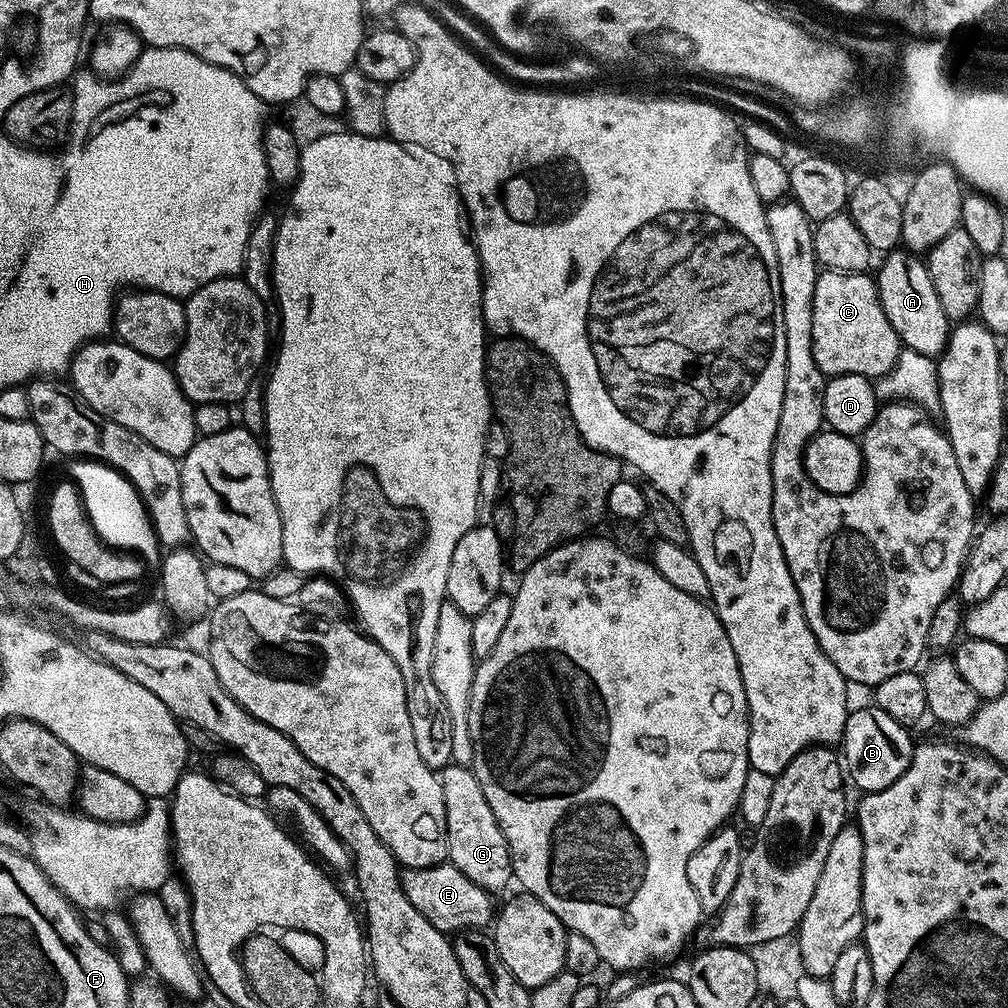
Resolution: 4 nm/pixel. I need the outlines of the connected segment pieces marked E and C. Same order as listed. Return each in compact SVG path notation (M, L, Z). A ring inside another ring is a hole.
M450 862L435 864L432 868L404 868L402 883L412 905L440 932L459 934L465 930L484 930L487 924L489 927L493 923L493 897L488 889L466 878Z
M821 271L814 286L814 362L825 377L858 374L887 376L900 356L900 336L882 310L876 281L868 274Z

